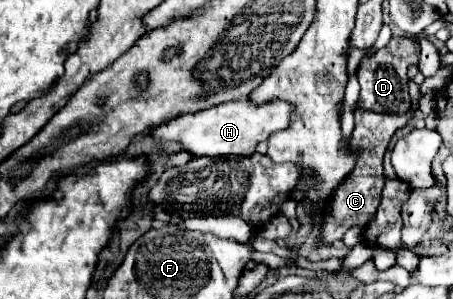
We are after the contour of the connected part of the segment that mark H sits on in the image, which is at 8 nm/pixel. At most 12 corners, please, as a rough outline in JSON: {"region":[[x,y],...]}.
{"region":[[247,99],[175,117],[149,135],[193,157],[251,155],[289,123]]}

